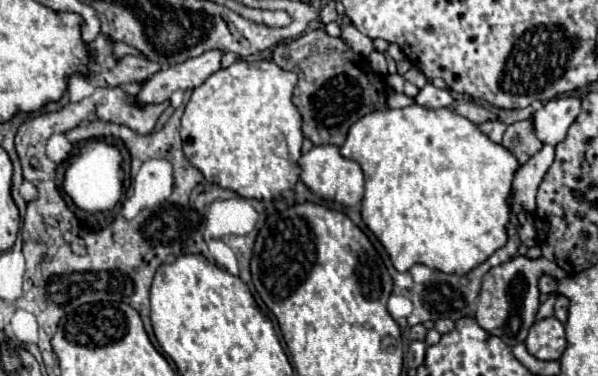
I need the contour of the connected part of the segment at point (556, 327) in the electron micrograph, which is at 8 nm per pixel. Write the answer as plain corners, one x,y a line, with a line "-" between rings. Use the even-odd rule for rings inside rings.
552,316
534,322
524,344
538,360
560,360
568,342
564,336
564,326

